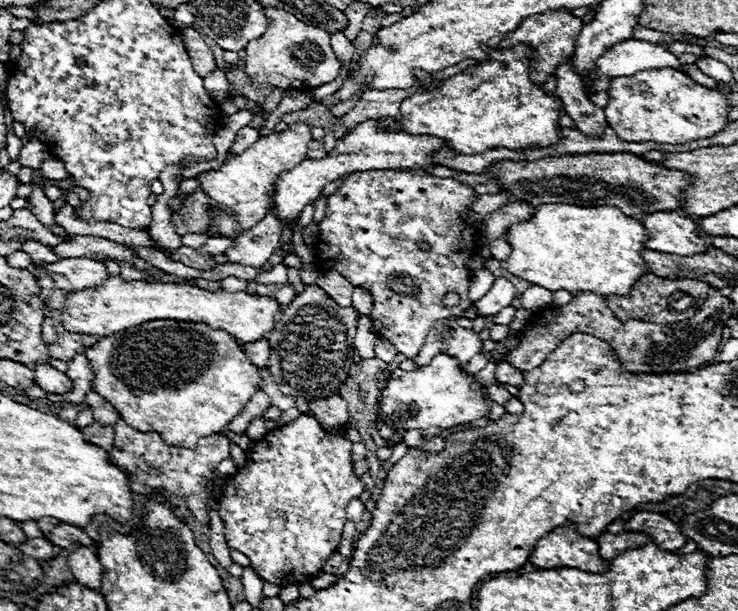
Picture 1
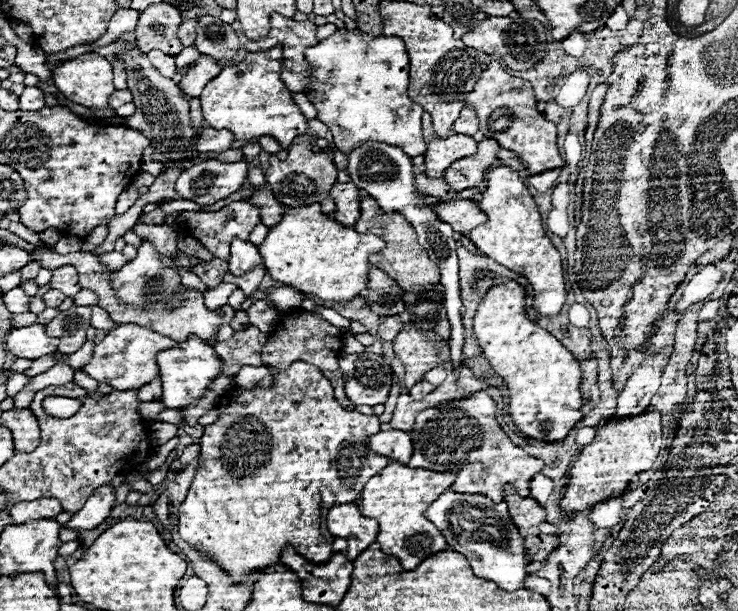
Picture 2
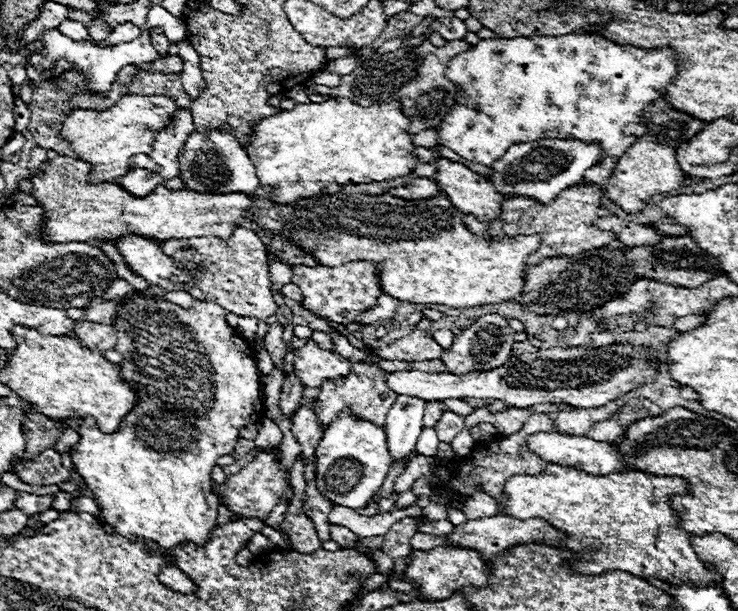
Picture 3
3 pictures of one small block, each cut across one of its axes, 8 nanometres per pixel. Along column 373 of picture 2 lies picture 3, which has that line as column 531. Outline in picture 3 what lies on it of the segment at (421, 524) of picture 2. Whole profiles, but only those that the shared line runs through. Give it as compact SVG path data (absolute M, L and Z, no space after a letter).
M548 464L542 474L538 476L516 476L516 478L510 478L506 482L506 494L502 494L498 500L504 502L504 514L508 516L514 516L514 518L520 518L520 520L528 520L528 518L544 518L548 524L552 524L554 528L562 530L564 534L568 534L568 540L562 542L560 548L564 550L572 550L572 552L578 552L582 556L582 560L574 562L574 570L576 572L582 572L582 574L604 574L608 570L622 570L622 572L630 572L642 580L662 580L662 582L670 582L670 584L680 584L680 582L692 582L694 586L722 586L722 574L714 568L714 566L706 566L694 552L694 548L690 546L690 534L680 528L680 522L678 522L678 512L672 508L670 504L670 496L676 496L676 494L688 494L690 492L690 484L684 480L684 478L678 478L678 476L654 476L650 472L628 472L628 474L612 474L612 476L592 476L592 474L586 474L578 468L572 468L572 466L560 466L560 464Z

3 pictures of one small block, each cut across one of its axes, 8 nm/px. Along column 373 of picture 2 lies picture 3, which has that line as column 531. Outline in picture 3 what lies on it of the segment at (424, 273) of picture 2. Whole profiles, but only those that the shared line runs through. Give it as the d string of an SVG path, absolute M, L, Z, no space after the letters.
M580 184L572 186L570 190L564 190L554 202L542 204L532 198L510 198L502 206L502 214L496 222L482 222L472 214L464 216L464 224L468 230L474 230L476 234L490 234L490 236L504 236L504 234L542 234L542 242L534 254L526 260L528 266L540 264L544 258L554 256L572 256L586 250L602 248L616 240L616 234L606 234L606 230L598 230L594 222L602 218L602 196L604 188L600 184Z

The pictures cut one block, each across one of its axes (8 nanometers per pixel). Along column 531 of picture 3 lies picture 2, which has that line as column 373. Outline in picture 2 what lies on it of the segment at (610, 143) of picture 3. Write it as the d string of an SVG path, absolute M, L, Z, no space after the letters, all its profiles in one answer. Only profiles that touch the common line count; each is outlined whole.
M338 28L326 40L306 50L312 64L310 102L318 110L318 118L330 128L334 144L348 154L362 142L386 142L400 146L408 156L426 152L420 132L422 106L408 96L408 54L402 38L370 36L360 30Z

